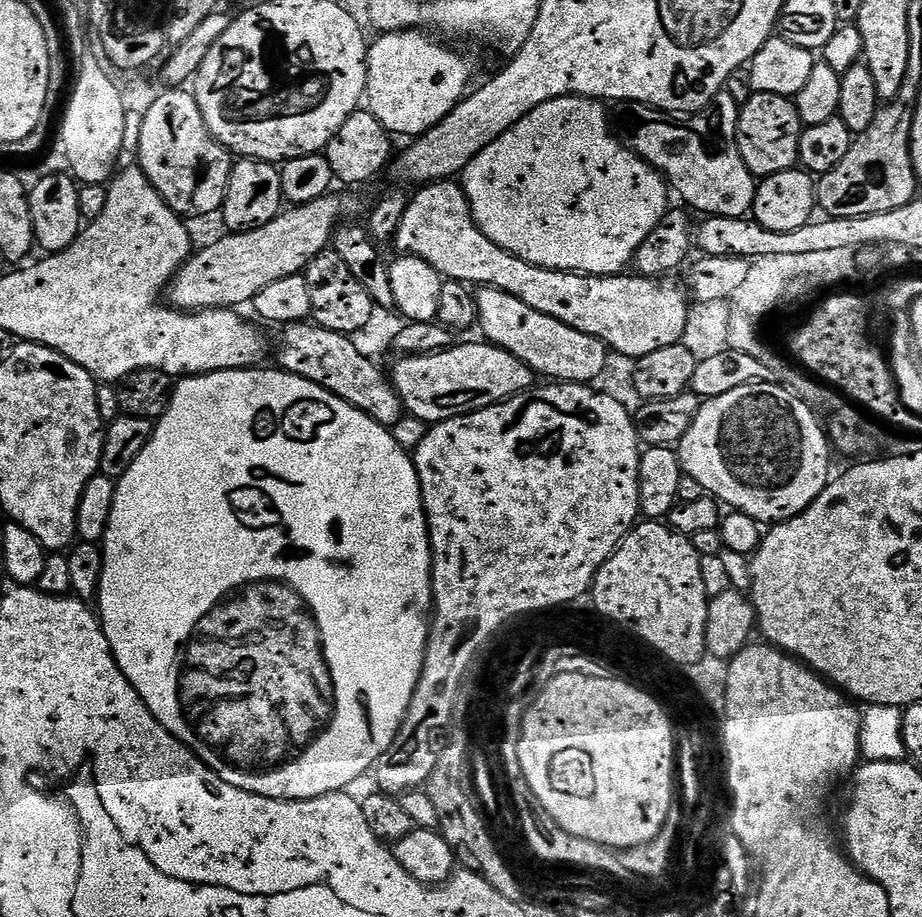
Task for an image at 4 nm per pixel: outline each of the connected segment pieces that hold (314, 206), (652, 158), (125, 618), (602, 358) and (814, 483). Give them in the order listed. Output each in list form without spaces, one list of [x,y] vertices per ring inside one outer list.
[[[329,194],[314,202],[285,207],[266,226],[252,232],[224,234],[221,240],[206,245],[201,252],[199,249],[177,268],[166,289],[167,303],[185,312],[239,309],[239,304],[247,305],[270,282],[301,275],[309,262],[331,245],[332,234],[345,219],[343,216],[343,202],[336,194]]]
[[[727,90],[714,97],[704,111],[691,114],[658,112],[649,108],[647,104],[631,102],[621,103],[619,108],[620,116],[624,119],[625,137],[623,136],[623,139],[627,141],[637,156],[642,157],[664,177],[671,191],[675,195],[677,192],[685,200],[683,203],[689,209],[697,208],[698,211],[704,212],[700,214],[705,217],[744,218],[751,213],[758,180],[752,175],[746,162],[742,162],[742,154],[736,145],[736,123],[740,117],[741,105],[736,104],[734,98],[730,98]]]
[[[261,366],[261,367],[259,367],[259,368],[243,368],[243,369],[242,369],[242,370],[226,370],[226,371],[225,371],[225,372],[208,372],[208,373],[206,373],[206,374],[205,374],[205,376],[185,376],[185,377],[183,377],[183,379],[181,379],[181,380],[180,380],[180,381],[179,381],[179,383],[177,383],[177,384],[176,384],[176,385],[175,385],[175,387],[173,387],[173,389],[172,389],[172,401],[171,401],[171,402],[170,402],[170,406],[169,406],[169,407],[168,407],[168,409],[167,409],[167,410],[166,410],[166,414],[165,414],[165,415],[164,415],[164,416],[161,416],[161,417],[160,417],[160,419],[159,419],[159,420],[157,420],[157,421],[155,421],[155,424],[154,424],[154,427],[153,427],[153,429],[152,429],[152,437],[151,437],[151,438],[150,438],[150,442],[146,442],[146,450],[142,450],[142,454],[138,454],[138,458],[134,458],[134,466],[130,466],[130,470],[126,470],[126,474],[122,474],[122,478],[121,478],[121,479],[120,479],[120,480],[117,480],[117,481],[116,481],[116,493],[115,493],[115,494],[114,494],[114,506],[113,506],[113,507],[112,507],[112,509],[111,509],[111,510],[110,510],[110,522],[109,522],[109,523],[108,523],[108,525],[107,525],[107,526],[106,526],[106,534],[105,534],[105,535],[104,535],[104,538],[103,538],[103,541],[102,541],[102,551],[103,551],[103,554],[104,554],[104,565],[103,565],[103,566],[102,566],[102,578],[101,578],[101,579],[100,579],[100,590],[99,590],[99,593],[98,593],[98,601],[99,601],[99,600],[100,600],[100,608],[99,608],[99,607],[98,607],[98,615],[99,615],[99,618],[100,618],[100,625],[102,625],[102,626],[103,626],[103,627],[104,627],[104,633],[105,633],[105,634],[106,634],[106,642],[110,642],[110,650],[111,650],[111,651],[112,651],[112,653],[113,653],[113,654],[114,654],[114,658],[115,658],[115,659],[116,659],[116,661],[117,661],[117,662],[118,662],[118,666],[119,666],[119,667],[120,667],[120,669],[121,669],[121,670],[122,670],[122,674],[126,674],[126,678],[127,678],[127,679],[128,679],[128,681],[130,681],[130,683],[131,683],[131,684],[132,684],[132,685],[133,685],[133,686],[134,686],[134,690],[138,690],[138,694],[139,694],[139,695],[140,695],[140,697],[141,697],[141,698],[142,698],[142,702],[146,702],[146,706],[147,706],[147,707],[148,707],[148,709],[149,709],[149,710],[150,710],[150,714],[154,714],[154,718],[155,718],[155,719],[156,719],[156,721],[157,721],[157,722],[158,722],[158,723],[159,723],[159,724],[160,724],[160,725],[162,725],[162,727],[163,727],[163,728],[164,728],[164,729],[165,729],[165,730],[167,730],[167,731],[168,731],[168,732],[169,732],[169,733],[170,733],[170,734],[174,734],[174,738],[178,738],[178,739],[179,739],[179,740],[181,740],[181,741],[182,741],[182,742],[183,742],[183,743],[184,743],[184,744],[185,744],[185,745],[186,745],[186,747],[187,747],[187,748],[188,748],[188,749],[190,749],[190,751],[191,751],[191,752],[193,752],[193,753],[194,753],[194,755],[196,755],[196,757],[197,757],[197,758],[198,758],[198,759],[200,759],[200,761],[202,761],[202,763],[203,763],[203,764],[205,764],[205,766],[206,766],[206,767],[208,767],[208,768],[209,768],[209,769],[210,769],[210,770],[214,770],[214,774],[218,774],[218,778],[222,778],[222,782],[230,782],[230,786],[238,786],[238,790],[246,790],[246,791],[247,791],[247,792],[249,792],[249,793],[250,793],[250,794],[262,794],[262,798],[274,798],[274,799],[275,799],[275,800],[313,800],[313,799],[314,799],[314,798],[318,798],[318,797],[319,797],[319,796],[325,796],[325,795],[326,795],[326,794],[330,794],[330,793],[331,793],[331,792],[343,792],[343,791],[345,791],[345,790],[348,790],[348,789],[351,789],[351,787],[350,787],[350,786],[351,786],[351,784],[352,784],[352,783],[354,783],[354,782],[355,782],[355,780],[360,780],[360,779],[362,779],[362,778],[363,778],[363,776],[364,776],[364,775],[366,775],[366,774],[367,774],[367,772],[368,772],[368,775],[369,775],[369,773],[371,773],[371,772],[372,772],[372,771],[373,771],[373,769],[375,769],[375,767],[376,767],[376,765],[377,765],[377,764],[379,764],[379,762],[380,762],[380,757],[381,757],[381,756],[383,756],[383,755],[384,755],[384,751],[386,751],[386,750],[387,750],[387,749],[388,749],[388,747],[390,747],[390,746],[391,746],[391,744],[392,744],[392,743],[393,743],[393,742],[394,742],[394,738],[395,738],[395,737],[396,737],[396,735],[397,735],[397,734],[398,734],[398,730],[399,730],[399,729],[400,729],[400,727],[401,727],[401,726],[402,726],[402,722],[403,722],[403,721],[404,721],[404,715],[405,715],[405,714],[406,714],[406,710],[407,710],[407,709],[408,709],[408,707],[409,707],[409,706],[410,706],[410,698],[411,698],[411,697],[412,697],[412,695],[413,695],[413,694],[414,694],[414,690],[415,690],[415,689],[416,689],[416,683],[417,683],[417,682],[418,682],[418,678],[419,678],[419,677],[420,677],[420,671],[421,671],[421,670],[422,670],[422,666],[423,666],[423,665],[424,665],[424,651],[425,651],[425,650],[426,650],[426,646],[427,646],[427,645],[428,645],[428,630],[429,630],[429,627],[430,627],[430,617],[431,617],[431,614],[432,614],[432,609],[433,609],[433,607],[434,607],[434,601],[433,601],[433,599],[432,599],[432,544],[431,544],[431,542],[429,542],[429,540],[428,540],[428,515],[427,515],[427,514],[426,514],[426,513],[425,513],[425,512],[424,512],[424,499],[423,499],[423,498],[422,498],[422,494],[421,494],[421,493],[420,493],[420,479],[419,479],[419,478],[418,478],[418,474],[417,474],[417,473],[416,473],[416,465],[415,465],[415,463],[414,463],[414,460],[413,460],[413,457],[412,457],[412,456],[411,456],[411,455],[409,455],[409,453],[408,453],[408,456],[407,456],[407,454],[406,454],[406,453],[404,453],[404,448],[403,448],[403,446],[402,446],[402,445],[400,445],[400,444],[399,444],[399,442],[398,442],[398,441],[396,441],[396,440],[395,440],[395,438],[394,438],[394,437],[392,437],[392,435],[393,435],[393,433],[392,433],[392,432],[391,432],[391,431],[389,431],[389,429],[386,429],[386,428],[383,428],[383,426],[382,426],[382,425],[381,425],[381,424],[379,424],[379,423],[378,423],[378,422],[374,422],[374,418],[370,418],[370,417],[369,417],[369,416],[367,416],[367,414],[366,414],[366,413],[364,413],[364,412],[363,412],[363,411],[362,411],[362,410],[358,410],[358,409],[357,409],[357,408],[355,408],[355,407],[354,407],[354,406],[350,406],[350,405],[349,405],[349,404],[347,404],[347,402],[346,402],[346,401],[344,401],[344,400],[343,400],[343,399],[342,399],[342,398],[338,398],[338,397],[337,397],[337,396],[335,396],[335,395],[334,395],[334,394],[330,394],[330,393],[329,393],[329,392],[327,392],[327,391],[326,391],[326,389],[324,389],[324,388],[323,388],[323,387],[322,387],[322,386],[318,386],[318,385],[317,385],[317,384],[315,384],[315,383],[314,383],[314,382],[310,382],[310,381],[309,381],[309,380],[307,380],[307,379],[306,379],[306,378],[302,378],[302,377],[301,377],[301,376],[295,376],[295,374],[293,374],[293,373],[292,373],[292,372],[285,372],[285,371],[283,371],[283,370],[281,370],[281,369],[280,369],[280,368],[279,368],[279,367],[276,367],[276,366],[273,366],[273,368],[268,368],[268,367],[269,367],[269,366]]]
[[[479,287],[475,293],[475,299],[478,328],[481,328],[485,335],[483,337],[496,347],[514,354],[533,373],[542,374],[546,376],[545,379],[561,383],[591,384],[604,370],[610,352],[600,339],[574,330],[572,327],[566,326],[565,323],[558,322],[556,318],[539,314],[538,310],[531,309],[530,306],[519,301],[518,298],[514,298],[513,295],[506,294],[505,291]]]
[[[780,382],[738,386],[738,390],[718,394],[718,398],[713,400],[704,400],[690,430],[686,430],[680,439],[680,468],[684,475],[694,478],[694,482],[698,482],[705,493],[719,500],[721,505],[733,512],[746,514],[761,525],[780,524],[783,520],[800,516],[830,482],[828,467],[834,457],[829,433],[812,413],[812,407],[809,401]]]

